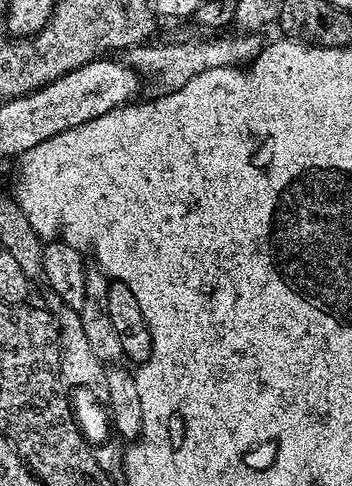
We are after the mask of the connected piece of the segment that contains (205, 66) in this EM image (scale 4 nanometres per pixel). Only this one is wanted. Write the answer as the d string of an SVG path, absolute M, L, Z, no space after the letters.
M238 32L236 34L234 38L210 36L214 38L206 38L202 42L168 42L165 46L141 44L131 47L127 51L126 62L136 71L137 75L144 77L145 74L152 81L157 95L169 94L182 88L182 84L194 80L196 74L210 72L214 68L230 68L231 66L244 68L251 64L264 49L265 39L260 39L261 35L256 32Z

